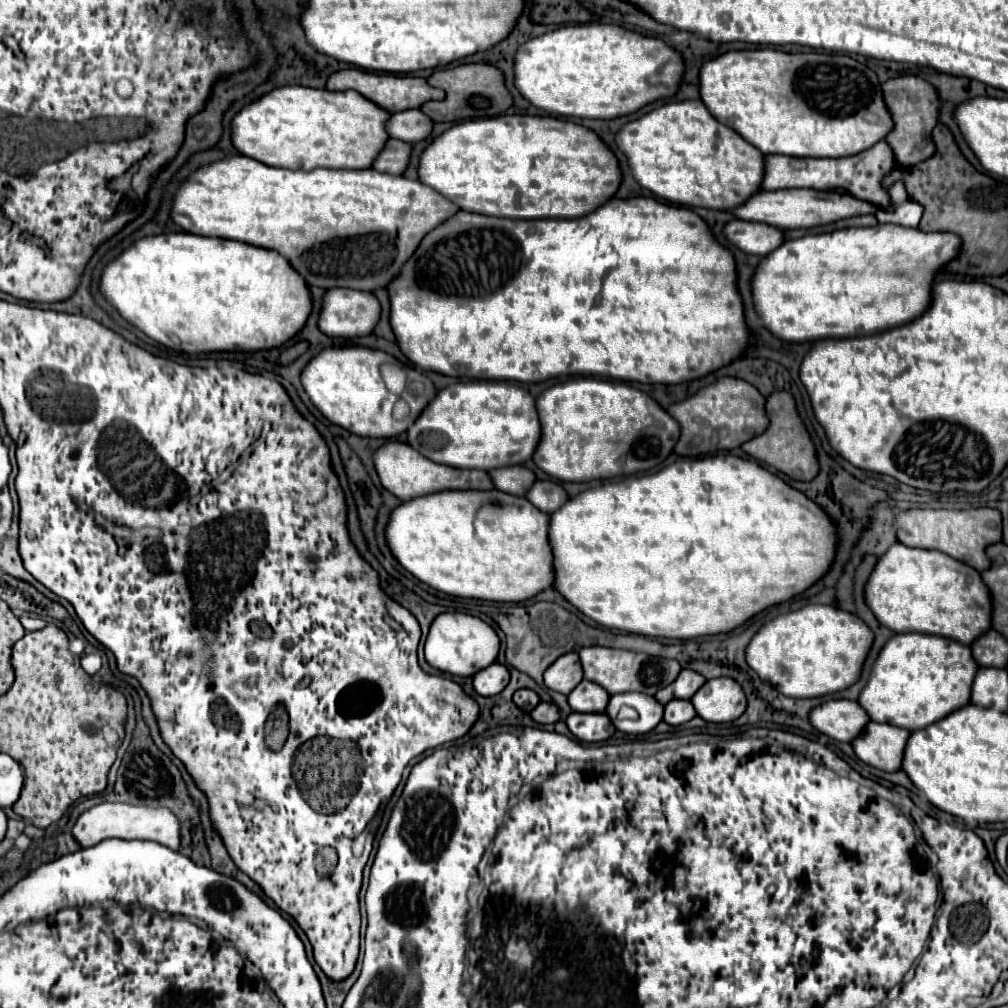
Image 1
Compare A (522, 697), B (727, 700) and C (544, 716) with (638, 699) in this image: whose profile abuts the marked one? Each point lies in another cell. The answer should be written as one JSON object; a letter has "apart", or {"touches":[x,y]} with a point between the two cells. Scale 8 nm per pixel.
{"A":"apart","B":"apart","C":"apart"}

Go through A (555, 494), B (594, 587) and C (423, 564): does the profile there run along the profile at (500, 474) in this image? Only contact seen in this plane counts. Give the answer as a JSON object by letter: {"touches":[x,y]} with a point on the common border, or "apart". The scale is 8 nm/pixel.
{"A":{"touches":[529,488]},"B":"apart","C":{"touches":[508,492]}}

